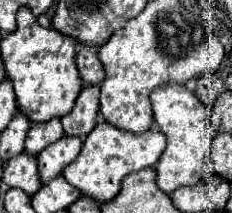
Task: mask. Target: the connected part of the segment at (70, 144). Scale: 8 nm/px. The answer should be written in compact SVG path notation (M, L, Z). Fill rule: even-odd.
M63 136L57 142L53 142L51 146L47 146L47 150L43 150L37 156L39 162L39 174L41 174L41 182L49 182L53 176L57 176L69 162L73 162L73 158L79 154L83 146L83 140L79 136Z

